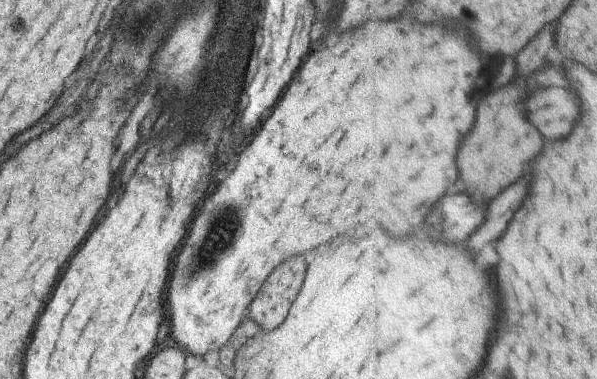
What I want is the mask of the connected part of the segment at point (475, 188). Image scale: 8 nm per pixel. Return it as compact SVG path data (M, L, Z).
M534 83L526 87L512 85L508 87L508 93L506 87L502 87L496 95L488 95L484 99L484 105L480 101L478 121L474 123L474 129L466 135L468 147L462 145L462 153L458 153L458 169L462 169L460 179L464 181L466 195L474 197L476 205L490 203L494 197L500 195L500 191L504 191L522 175L526 175L532 157L538 155L544 145L544 137L538 133L538 129L534 129L534 125L530 125L530 121L522 117L522 99L532 87Z

